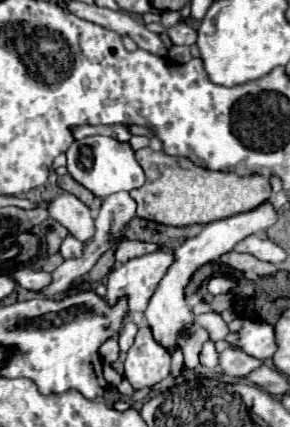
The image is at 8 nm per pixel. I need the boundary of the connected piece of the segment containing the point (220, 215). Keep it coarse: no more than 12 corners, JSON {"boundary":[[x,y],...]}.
{"boundary":[[144,147],[142,219],[206,225],[270,199],[270,181]]}

